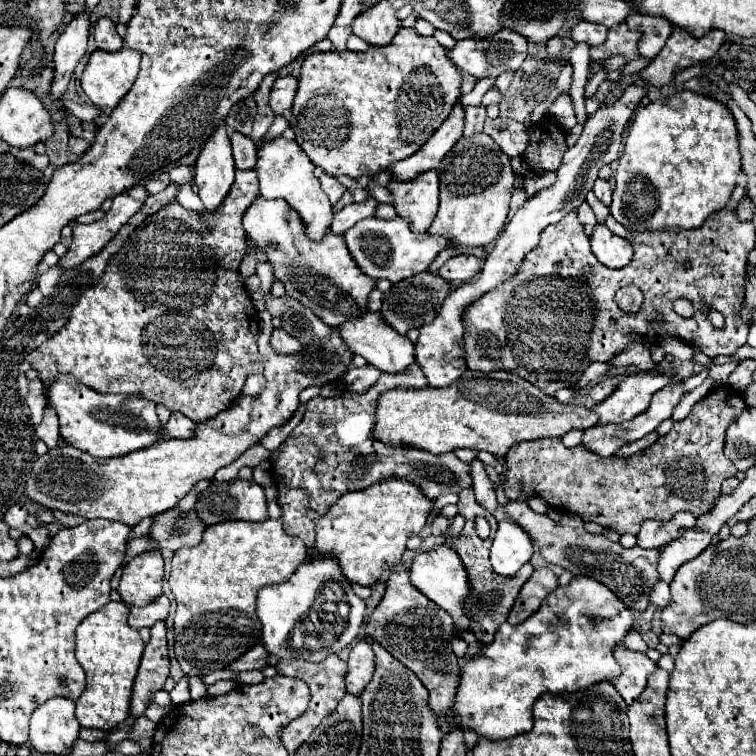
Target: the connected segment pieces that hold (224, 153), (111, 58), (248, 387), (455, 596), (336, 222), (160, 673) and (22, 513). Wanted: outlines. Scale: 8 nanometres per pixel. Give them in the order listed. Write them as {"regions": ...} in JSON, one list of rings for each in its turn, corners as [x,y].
{"regions":[[[[224,124],[204,144],[194,166],[194,182],[206,210],[216,210],[226,198],[234,182],[234,158]]],[[[120,48],[116,52],[104,52],[104,50],[96,50],[92,52],[84,74],[82,74],[82,90],[86,92],[86,96],[90,98],[90,102],[94,106],[98,106],[100,110],[108,112],[112,110],[130,90],[132,82],[136,80],[138,74],[138,66],[140,66],[140,52],[130,50],[130,48]]],[[[262,374],[248,376],[248,380],[246,380],[242,392],[240,392],[240,396],[236,396],[236,400],[232,400],[232,404],[228,404],[228,408],[234,406],[238,400],[242,400],[242,394],[244,394],[244,396],[258,396],[258,394],[264,390],[264,384],[266,384],[266,380],[264,380]]],[[[434,546],[428,552],[420,552],[412,560],[410,580],[416,588],[420,588],[424,596],[428,596],[440,608],[444,608],[454,618],[454,622],[460,626],[462,632],[470,632],[470,618],[464,612],[464,604],[468,602],[468,596],[472,594],[472,586],[468,582],[468,572],[464,572],[464,564],[460,556],[450,546]]],[[[368,198],[366,202],[354,202],[346,208],[342,208],[340,212],[334,214],[334,220],[332,220],[332,232],[334,234],[344,234],[348,228],[352,228],[358,220],[362,218],[368,218],[368,216],[374,216],[376,214],[376,206],[378,202],[374,198]]],[[[156,622],[152,626],[152,638],[144,648],[144,656],[138,668],[138,676],[134,680],[132,692],[132,716],[142,716],[148,704],[152,702],[152,694],[162,690],[170,670],[168,658],[168,640],[166,640],[166,622]]],[[[14,504],[14,506],[8,508],[8,512],[4,514],[4,522],[6,522],[10,528],[18,528],[18,530],[26,532],[26,530],[28,530],[26,516],[28,516],[28,510],[24,508],[24,504]]]]}

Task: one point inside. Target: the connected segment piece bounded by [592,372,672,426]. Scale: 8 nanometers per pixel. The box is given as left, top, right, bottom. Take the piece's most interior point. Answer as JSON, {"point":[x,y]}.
{"point":[632,396]}

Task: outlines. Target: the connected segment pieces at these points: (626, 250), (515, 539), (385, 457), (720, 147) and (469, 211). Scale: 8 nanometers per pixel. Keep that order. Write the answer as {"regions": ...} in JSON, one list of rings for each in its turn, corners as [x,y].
{"regions":[[[[604,222],[594,226],[590,236],[590,246],[598,262],[608,268],[622,268],[632,260],[632,246],[628,240],[612,234]]],[[[502,520],[490,548],[492,568],[502,576],[516,574],[532,558],[532,540],[512,520]]],[[[414,362],[414,366],[408,368],[408,372],[398,372],[396,376],[388,376],[386,372],[382,372],[378,382],[362,394],[342,392],[332,398],[316,396],[306,402],[304,418],[294,428],[294,432],[280,444],[280,448],[278,448],[280,454],[272,458],[272,472],[278,480],[278,484],[282,486],[282,499],[278,499],[278,502],[284,508],[282,524],[284,524],[286,534],[302,538],[306,548],[312,548],[314,546],[314,526],[330,510],[330,506],[342,494],[368,488],[380,480],[404,478],[404,480],[416,484],[430,500],[434,500],[446,492],[458,494],[460,490],[472,486],[468,464],[458,460],[454,456],[454,452],[444,452],[440,456],[432,456],[430,452],[424,452],[422,448],[404,448],[404,444],[400,444],[400,448],[396,448],[392,444],[384,444],[380,440],[374,440],[374,436],[372,436],[372,428],[376,424],[376,404],[378,404],[380,394],[384,394],[392,388],[426,388],[426,386],[428,386],[426,376],[424,376],[422,368]]],[[[682,90],[638,110],[614,174],[610,214],[638,232],[640,222],[644,230],[700,228],[712,212],[728,204],[738,174],[740,152],[730,110],[706,94]]],[[[482,132],[468,140],[458,140],[436,172],[440,178],[440,208],[428,234],[448,236],[448,240],[452,240],[448,248],[452,250],[478,248],[496,240],[506,224],[512,196],[514,172],[510,158]]]]}

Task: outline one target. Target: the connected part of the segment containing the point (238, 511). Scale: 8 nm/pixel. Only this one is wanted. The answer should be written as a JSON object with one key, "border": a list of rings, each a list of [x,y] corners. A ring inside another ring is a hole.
{"border":[[[230,480],[210,482],[196,502],[200,520],[210,526],[226,520],[266,520],[266,496],[264,488],[254,480]]]}

